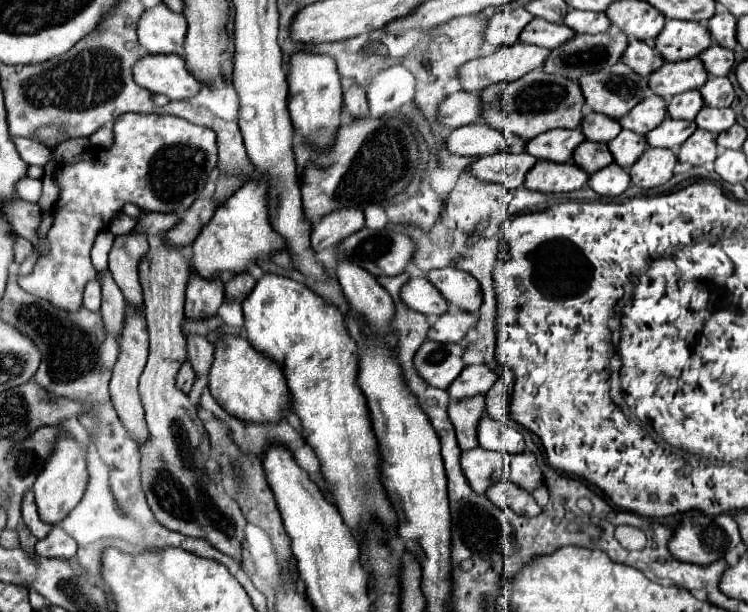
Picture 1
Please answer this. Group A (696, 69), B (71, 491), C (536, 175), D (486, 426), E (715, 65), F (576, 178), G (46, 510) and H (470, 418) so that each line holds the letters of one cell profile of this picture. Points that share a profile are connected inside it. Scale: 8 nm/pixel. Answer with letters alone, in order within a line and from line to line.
A
B G
C F
D
E
H

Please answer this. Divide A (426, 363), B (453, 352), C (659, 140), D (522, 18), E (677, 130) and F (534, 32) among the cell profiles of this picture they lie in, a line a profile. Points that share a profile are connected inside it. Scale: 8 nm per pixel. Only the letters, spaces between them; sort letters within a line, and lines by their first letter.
A B
C E
D
F

